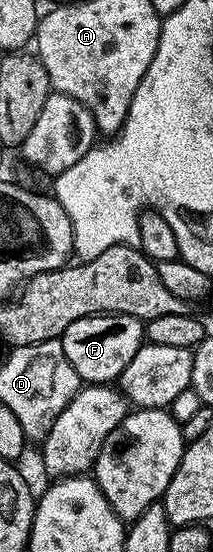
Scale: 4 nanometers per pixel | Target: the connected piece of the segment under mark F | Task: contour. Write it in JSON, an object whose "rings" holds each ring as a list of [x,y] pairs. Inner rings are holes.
{"rings":[[[94,314],[81,320],[73,320],[62,336],[65,356],[76,369],[84,383],[111,384],[124,368],[137,356],[145,342],[145,326],[139,319],[124,314]]]}

